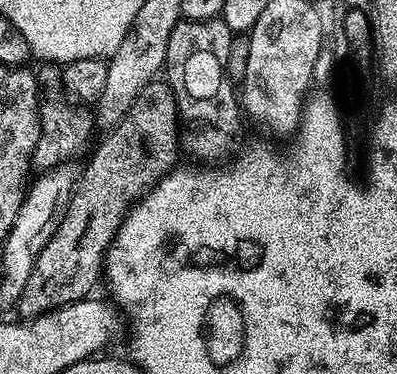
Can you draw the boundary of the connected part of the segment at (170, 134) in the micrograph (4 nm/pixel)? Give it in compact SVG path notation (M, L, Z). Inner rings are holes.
M166 80L150 81L133 99L129 111L125 111L118 121L114 122L111 134L94 146L90 154L91 162L84 167L83 173L78 174L75 187L71 191L71 198L67 208L63 211L63 218L53 231L49 243L37 255L37 263L29 275L29 283L25 283L23 294L19 297L17 308L19 317L30 319L47 312L49 309L60 309L63 305L71 305L74 301L81 301L92 296L95 284L105 273L107 249L113 243L121 223L130 213L132 207L160 181L164 175L176 168L181 153L181 122L179 108L175 102L175 92Z

